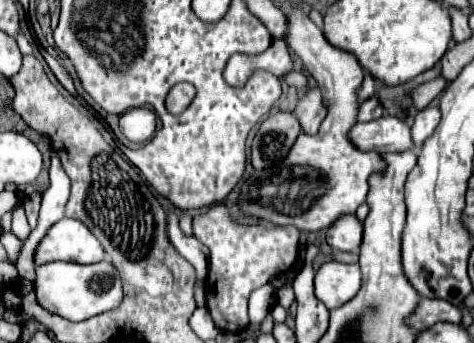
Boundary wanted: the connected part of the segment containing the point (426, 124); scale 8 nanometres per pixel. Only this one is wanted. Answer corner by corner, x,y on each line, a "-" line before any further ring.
427,106
417,114
415,124
411,128
411,138
413,138
413,144
417,150
421,150
421,144
435,132
439,118
441,118
441,112
437,106

